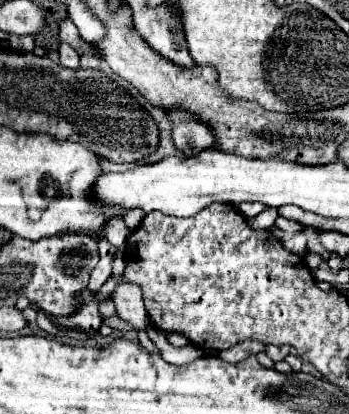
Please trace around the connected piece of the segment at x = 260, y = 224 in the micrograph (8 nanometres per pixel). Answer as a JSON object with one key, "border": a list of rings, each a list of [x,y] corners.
{"border":[[[269,207],[253,218],[251,227],[254,230],[269,230],[278,216],[277,208]]]}

